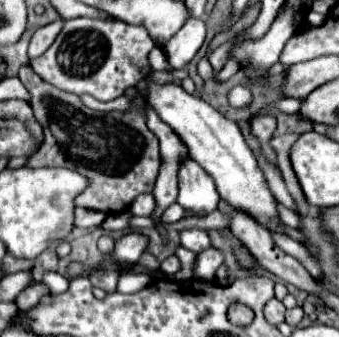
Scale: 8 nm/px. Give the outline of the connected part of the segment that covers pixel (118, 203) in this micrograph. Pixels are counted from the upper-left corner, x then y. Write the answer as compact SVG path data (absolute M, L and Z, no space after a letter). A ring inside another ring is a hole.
M31 65L19 69L19 79L31 95L29 105L33 117L43 129L41 149L25 163L25 167L67 167L81 173L89 185L77 195L75 205L103 213L125 211L137 195L153 191L161 165L159 143L145 125L147 103L137 87L125 91L133 97L133 109L129 109L129 113L99 113L85 107L75 93L57 89L37 77Z

